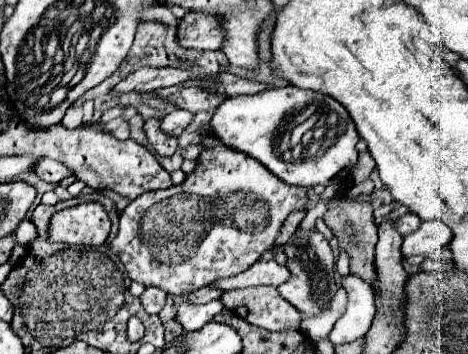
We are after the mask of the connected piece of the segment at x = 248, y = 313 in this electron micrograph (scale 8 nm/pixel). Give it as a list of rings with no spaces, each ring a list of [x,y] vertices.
[[[251,286],[227,290],[219,298],[225,308],[233,310],[239,318],[255,324],[259,328],[279,332],[279,330],[299,330],[301,314],[285,298],[279,296],[273,286]]]

